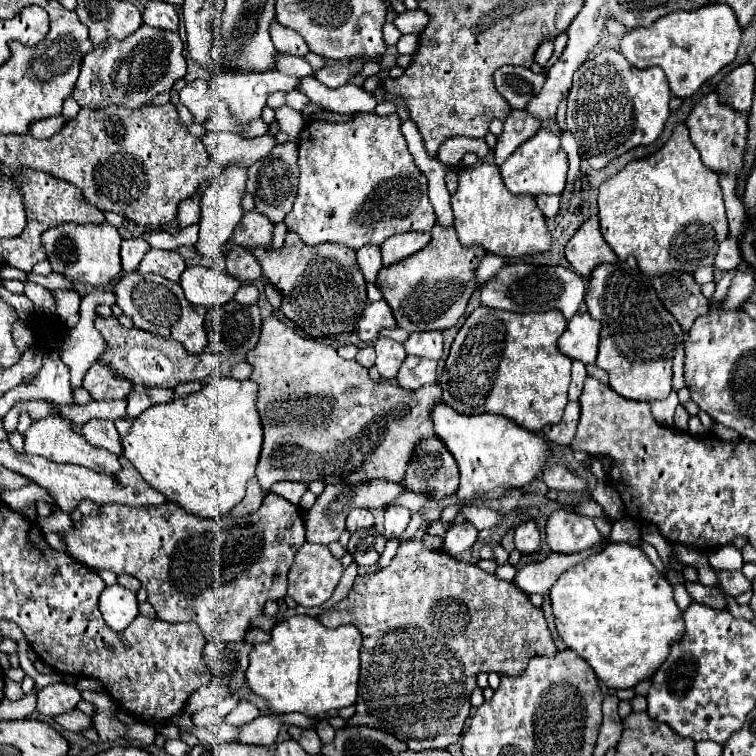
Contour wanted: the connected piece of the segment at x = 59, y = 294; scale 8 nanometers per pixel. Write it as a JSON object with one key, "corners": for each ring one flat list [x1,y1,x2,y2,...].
{"corners":[[61,289,51,291,51,295,55,299,59,321,63,325,67,325,67,327,75,327,77,321,79,321,79,303,81,303,81,297,75,291,61,291]]}

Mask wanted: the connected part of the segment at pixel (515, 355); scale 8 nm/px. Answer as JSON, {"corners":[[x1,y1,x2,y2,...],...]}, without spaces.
{"corners":[[477,307,467,317,451,345,451,353,439,381,443,387,445,403,451,403,455,411,465,415,503,415,527,431,541,431,545,425,557,423,567,405,567,389,571,383,571,359,557,349,557,339,563,335,565,327,567,319,559,309,545,313,509,313]]}

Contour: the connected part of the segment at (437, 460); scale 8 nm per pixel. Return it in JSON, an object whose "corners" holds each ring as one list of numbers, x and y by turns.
{"corners":[[421,439,413,449,401,483,407,491,423,493,429,499,443,499,457,491,459,467,439,439]]}

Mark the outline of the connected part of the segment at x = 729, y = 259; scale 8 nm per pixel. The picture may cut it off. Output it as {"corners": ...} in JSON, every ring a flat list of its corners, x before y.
{"corners":[[727,237,721,245,719,245,719,253,715,259,715,267,723,269,723,271,731,271,737,269,741,265,741,253,737,251,737,241]]}

